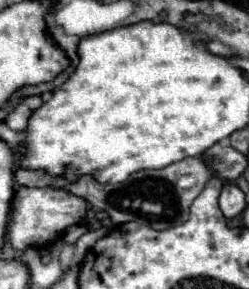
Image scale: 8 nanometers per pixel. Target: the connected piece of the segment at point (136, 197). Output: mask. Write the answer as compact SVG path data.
M188 157L178 163L172 163L162 169L152 169L136 175L134 179L120 183L120 185L100 185L92 177L82 177L78 183L68 183L64 177L50 177L44 171L16 171L16 181L26 187L62 187L72 191L74 195L84 197L92 207L98 211L106 211L110 215L112 225L122 225L128 221L136 221L140 225L154 227L158 231L172 229L176 225L182 225L188 221L190 215L190 203L200 195L208 181L208 171L204 171L204 163L200 163L200 157Z

